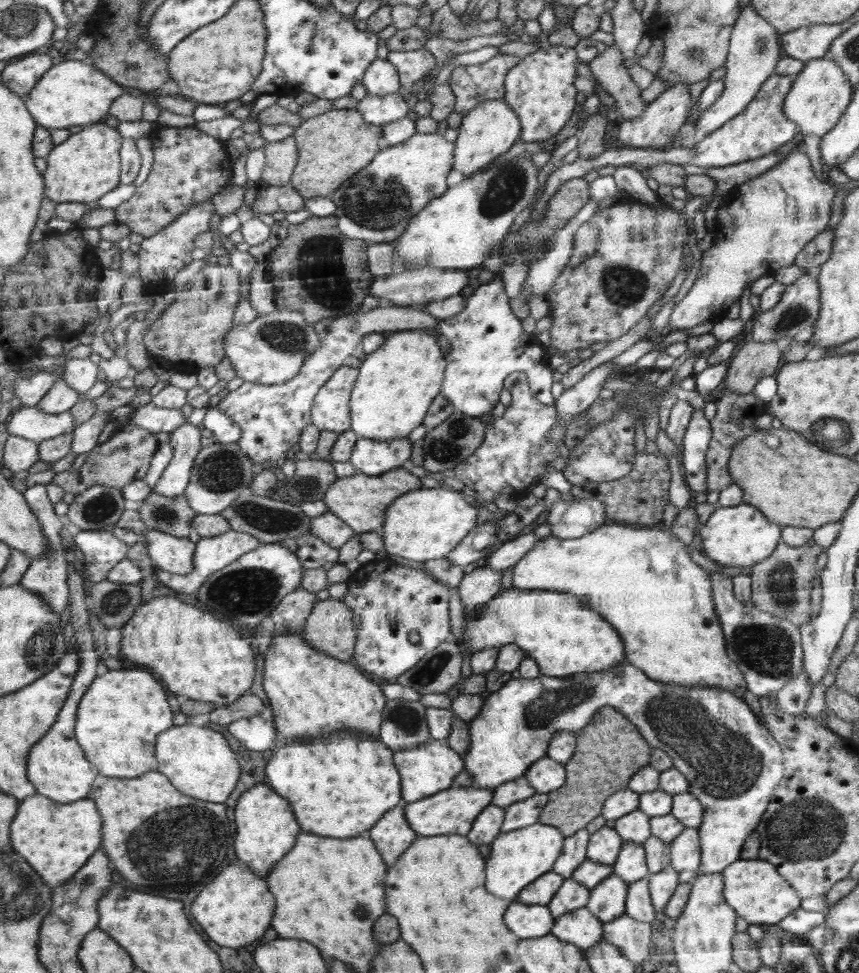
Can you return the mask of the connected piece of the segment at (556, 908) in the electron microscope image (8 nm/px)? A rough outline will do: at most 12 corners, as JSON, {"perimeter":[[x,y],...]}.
{"perimeter":[[566,879],[548,907],[562,917],[584,908],[590,888]]}

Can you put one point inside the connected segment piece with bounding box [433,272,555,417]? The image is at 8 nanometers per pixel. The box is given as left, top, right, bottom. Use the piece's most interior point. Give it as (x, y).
(487, 342)

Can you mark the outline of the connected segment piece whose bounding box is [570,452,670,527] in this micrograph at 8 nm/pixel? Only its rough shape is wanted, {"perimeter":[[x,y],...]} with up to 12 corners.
{"perimeter":[[637,453],[633,471],[572,488],[600,499],[606,524],[652,527],[668,504],[663,454]]}

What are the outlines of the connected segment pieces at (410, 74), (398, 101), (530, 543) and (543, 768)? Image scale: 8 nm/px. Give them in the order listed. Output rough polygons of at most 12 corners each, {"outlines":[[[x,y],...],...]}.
{"outlines":[[[425,49],[391,52],[402,88],[435,73],[436,58]],[[368,94],[358,102],[366,122],[385,126],[412,108],[394,94]],[[534,532],[500,544],[481,565],[505,571],[541,538]],[[548,756],[524,777],[535,792],[552,793],[568,780],[564,764]]]}

